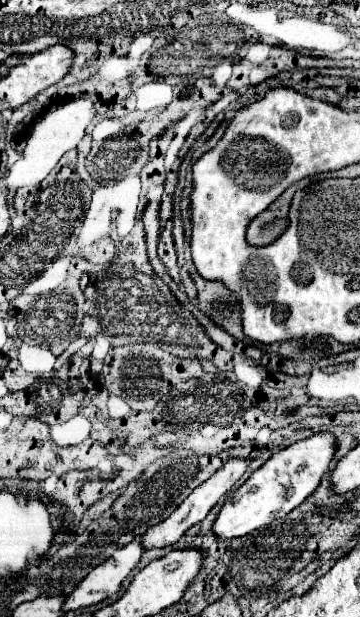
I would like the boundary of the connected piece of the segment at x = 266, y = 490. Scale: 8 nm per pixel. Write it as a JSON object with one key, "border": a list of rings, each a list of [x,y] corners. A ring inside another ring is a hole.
{"border":[[[314,433],[308,439],[276,451],[260,469],[256,469],[246,483],[234,489],[232,497],[222,505],[218,517],[212,523],[212,533],[220,539],[244,537],[254,529],[260,529],[274,519],[286,517],[308,495],[312,495],[328,471],[328,463],[336,453],[336,437],[332,433]]]}

